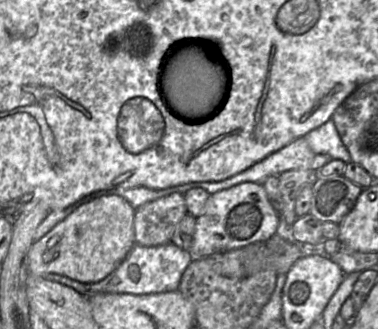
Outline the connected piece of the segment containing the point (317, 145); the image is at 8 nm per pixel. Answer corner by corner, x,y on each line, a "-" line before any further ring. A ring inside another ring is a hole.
332,119
308,132
304,138
315,155
326,154
346,164
352,162
351,155
343,144

